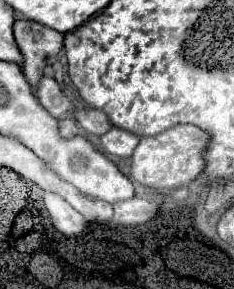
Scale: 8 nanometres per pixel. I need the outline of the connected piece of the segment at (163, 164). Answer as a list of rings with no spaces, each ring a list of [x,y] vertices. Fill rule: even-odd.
[[[192,124],[174,126],[162,134],[142,138],[130,158],[130,174],[136,182],[150,188],[180,188],[192,182],[204,168],[200,150],[206,146],[208,134]]]

